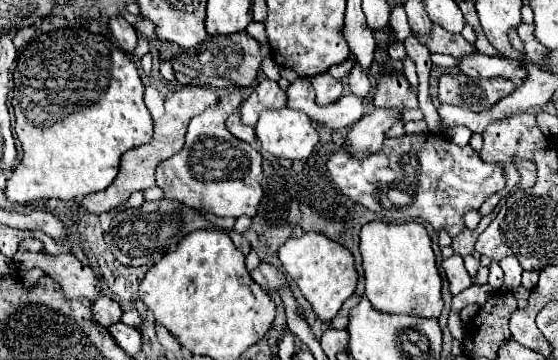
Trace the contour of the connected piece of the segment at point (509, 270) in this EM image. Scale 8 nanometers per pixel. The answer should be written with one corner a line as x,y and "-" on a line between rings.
509,255
509,257
501,259
501,261
499,261
499,265
501,265
501,269
505,271
503,289
511,291
511,289
519,287
519,285
521,285
521,273
523,273
523,267
521,267
519,259
515,259
513,255

